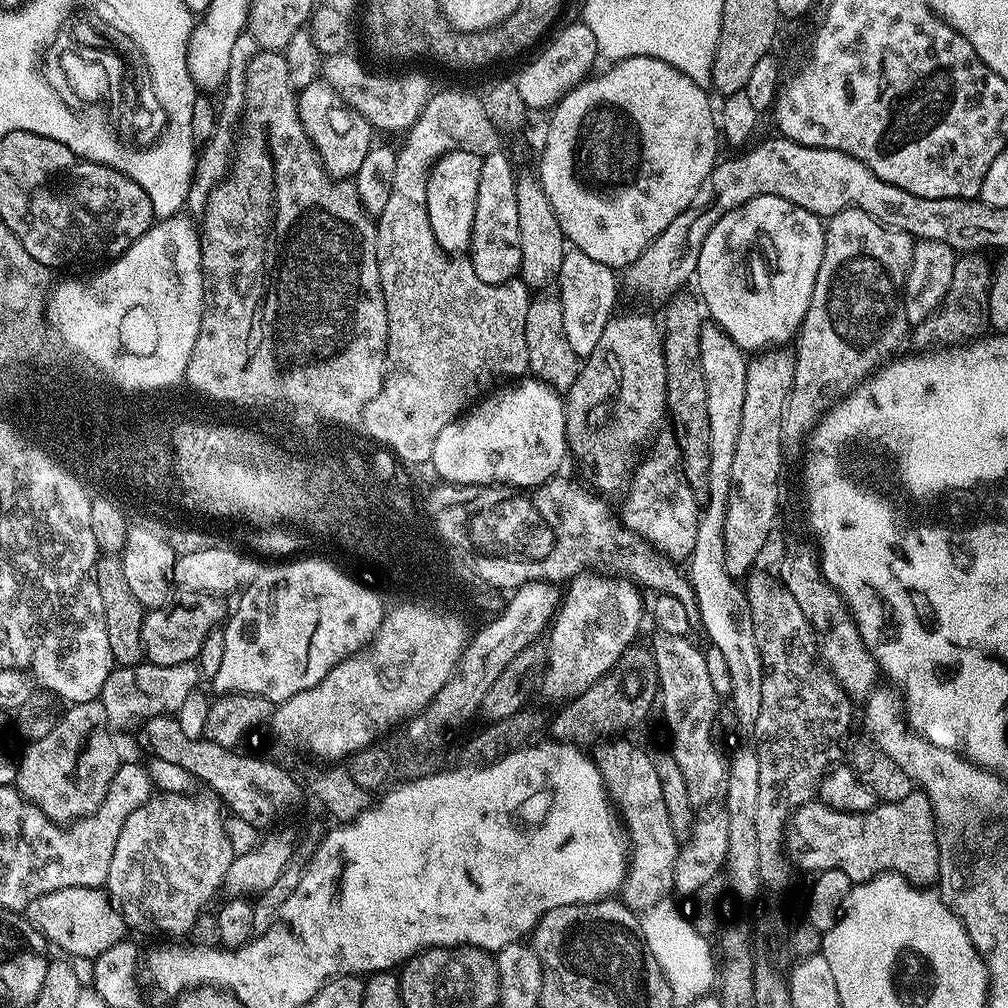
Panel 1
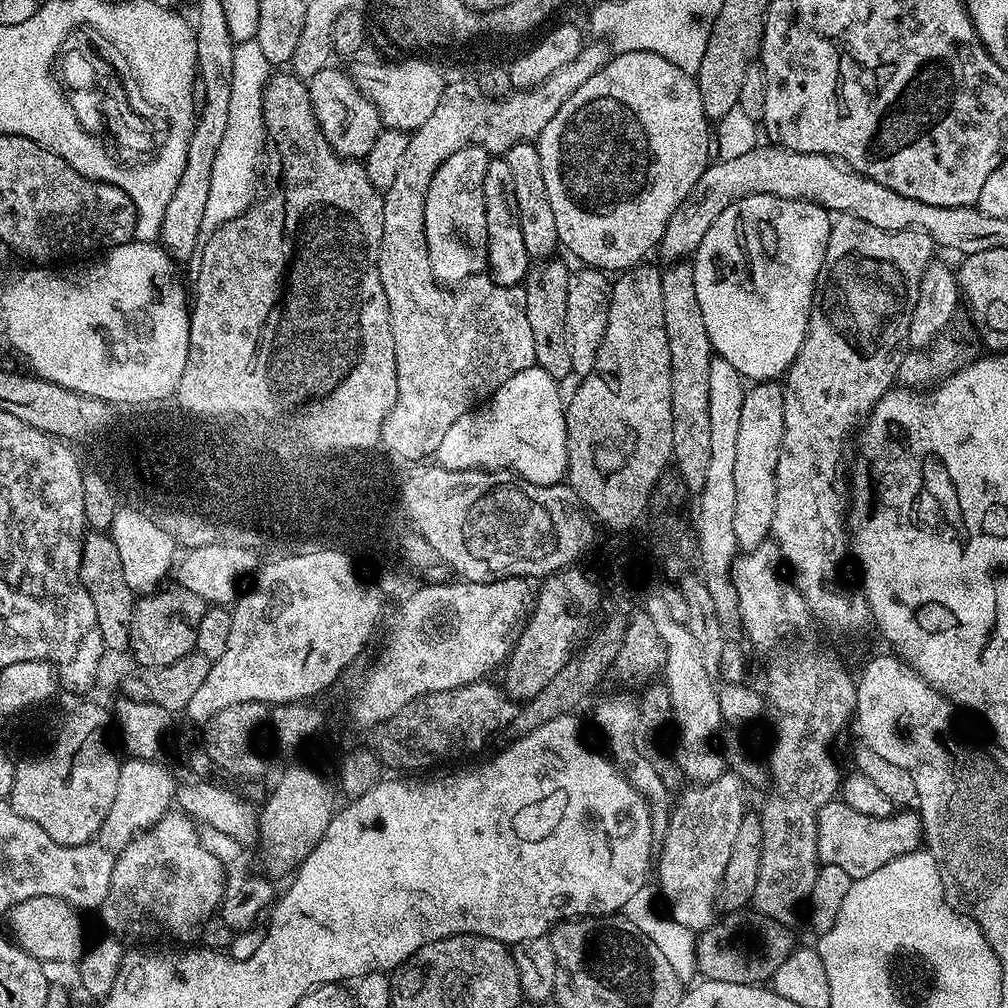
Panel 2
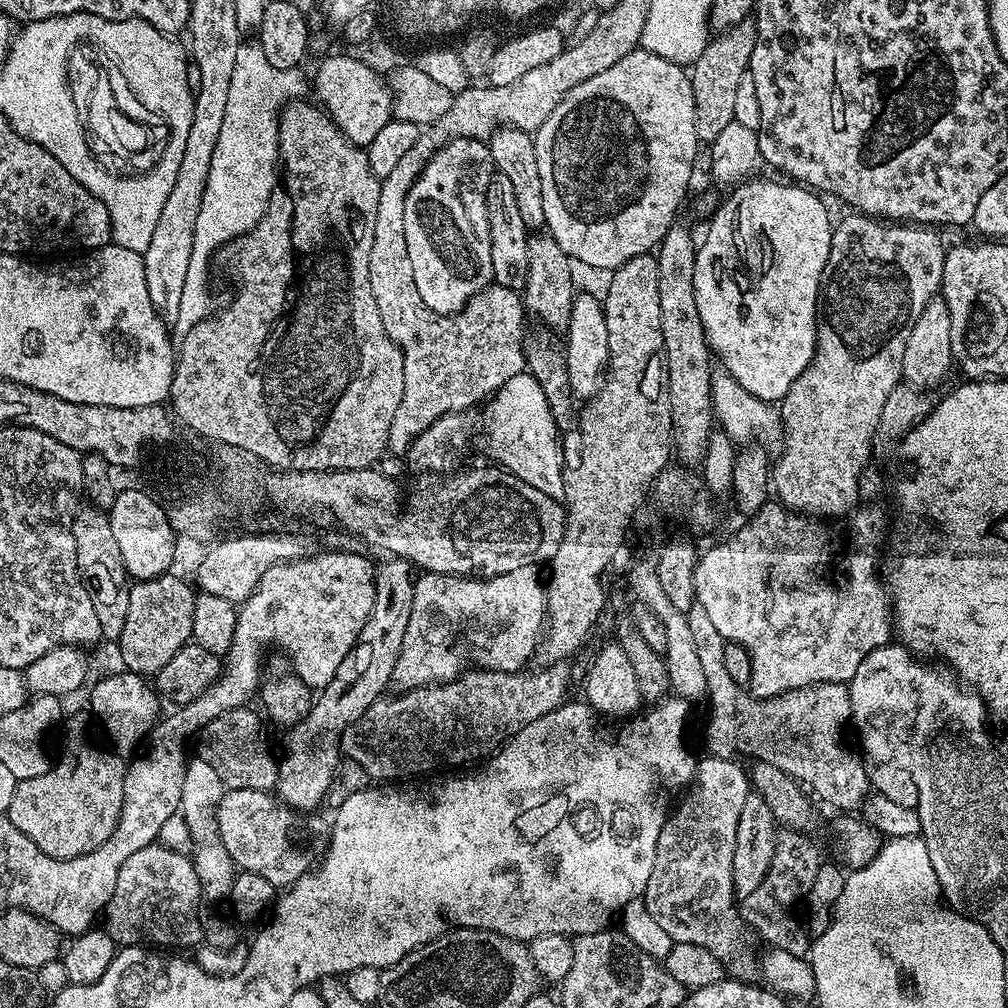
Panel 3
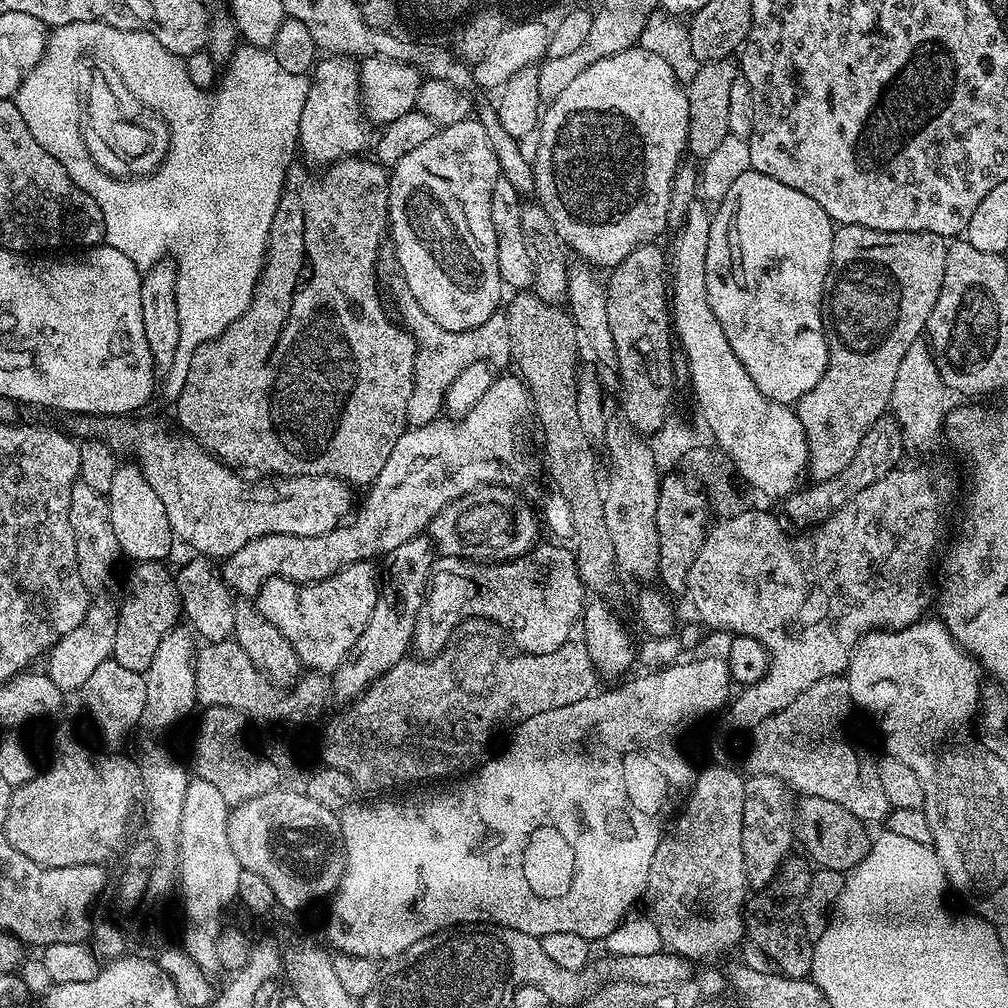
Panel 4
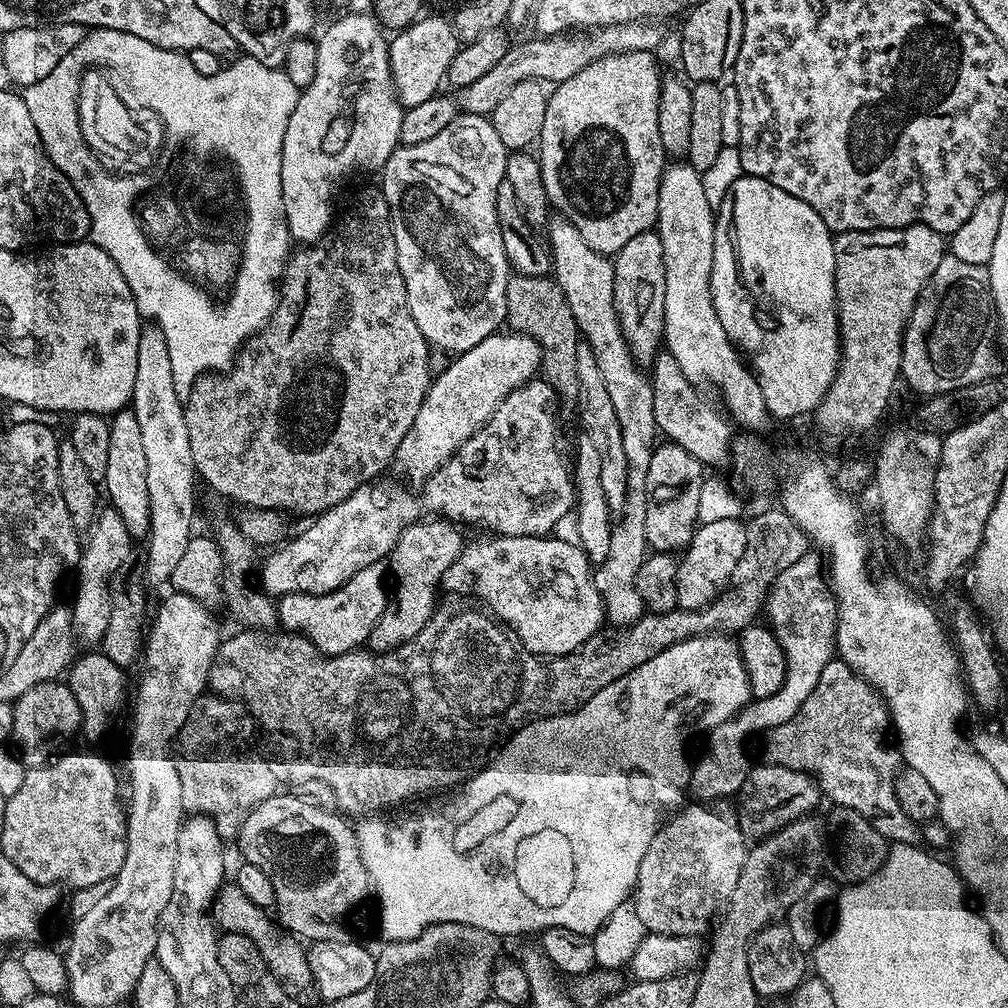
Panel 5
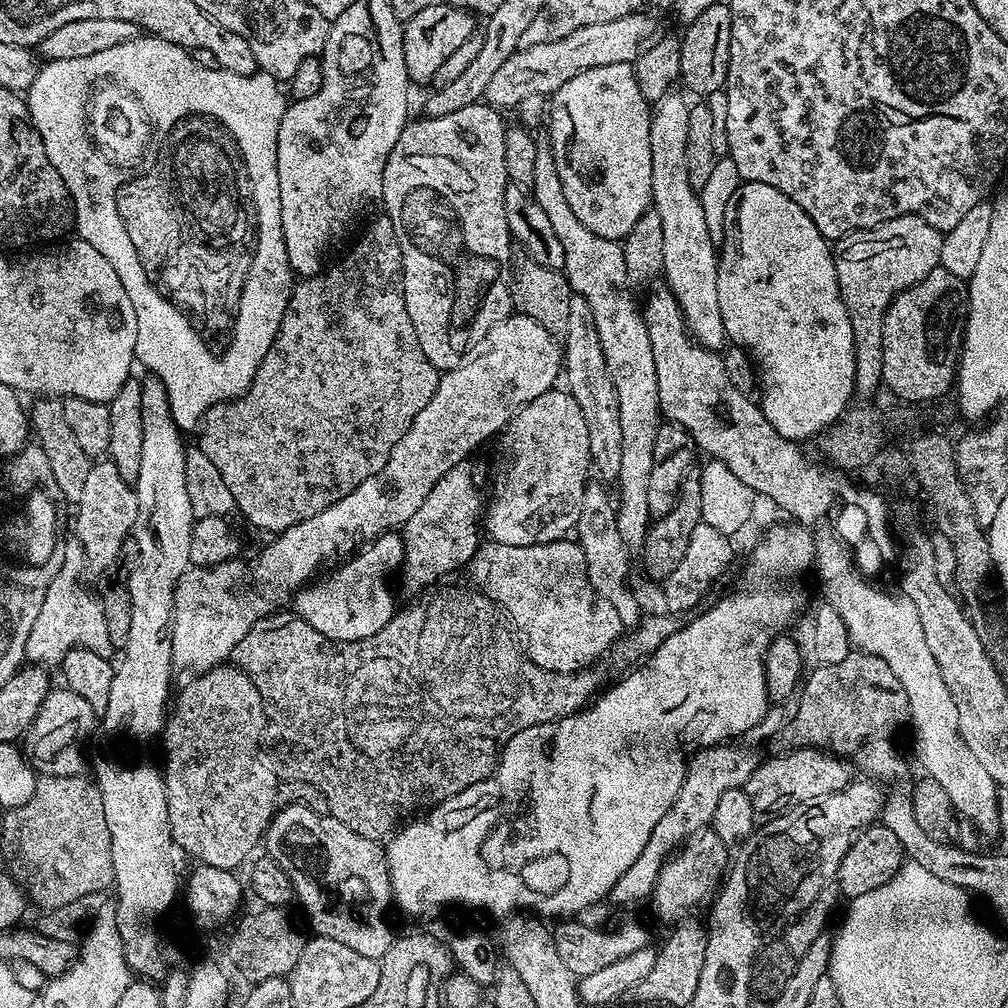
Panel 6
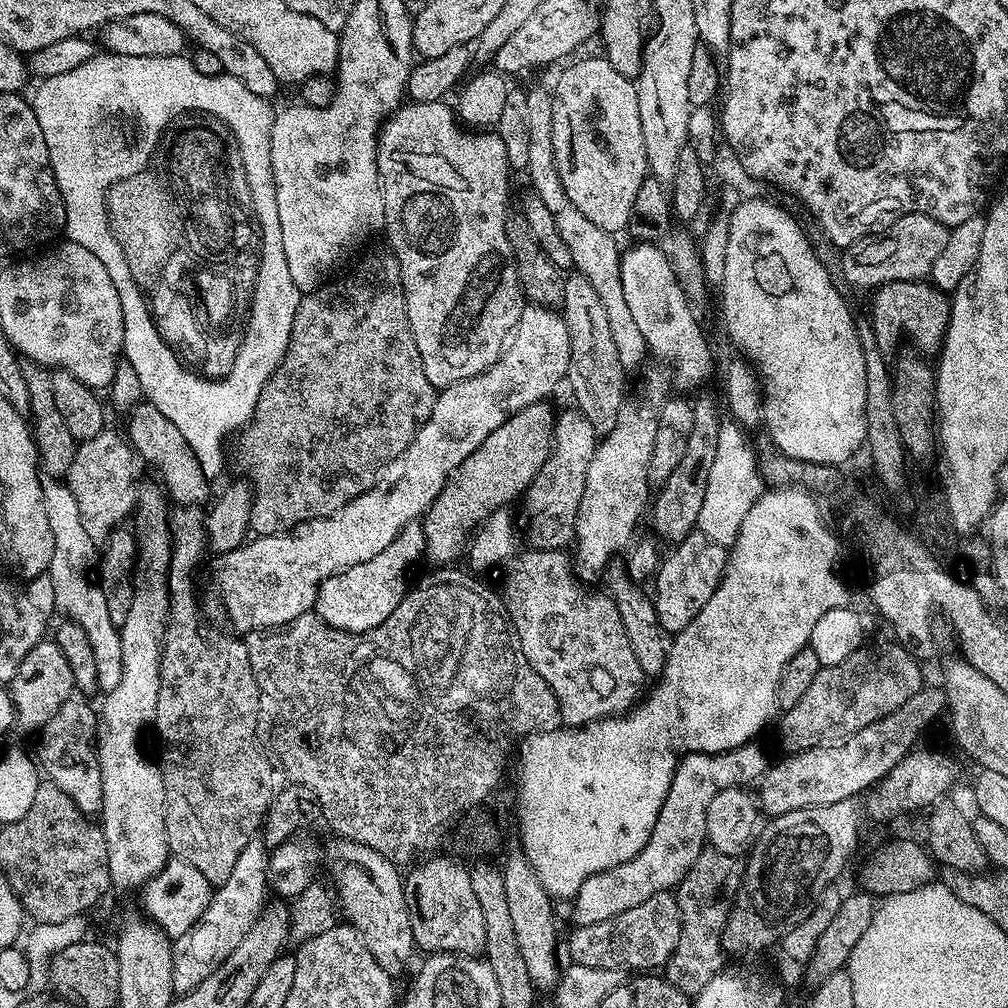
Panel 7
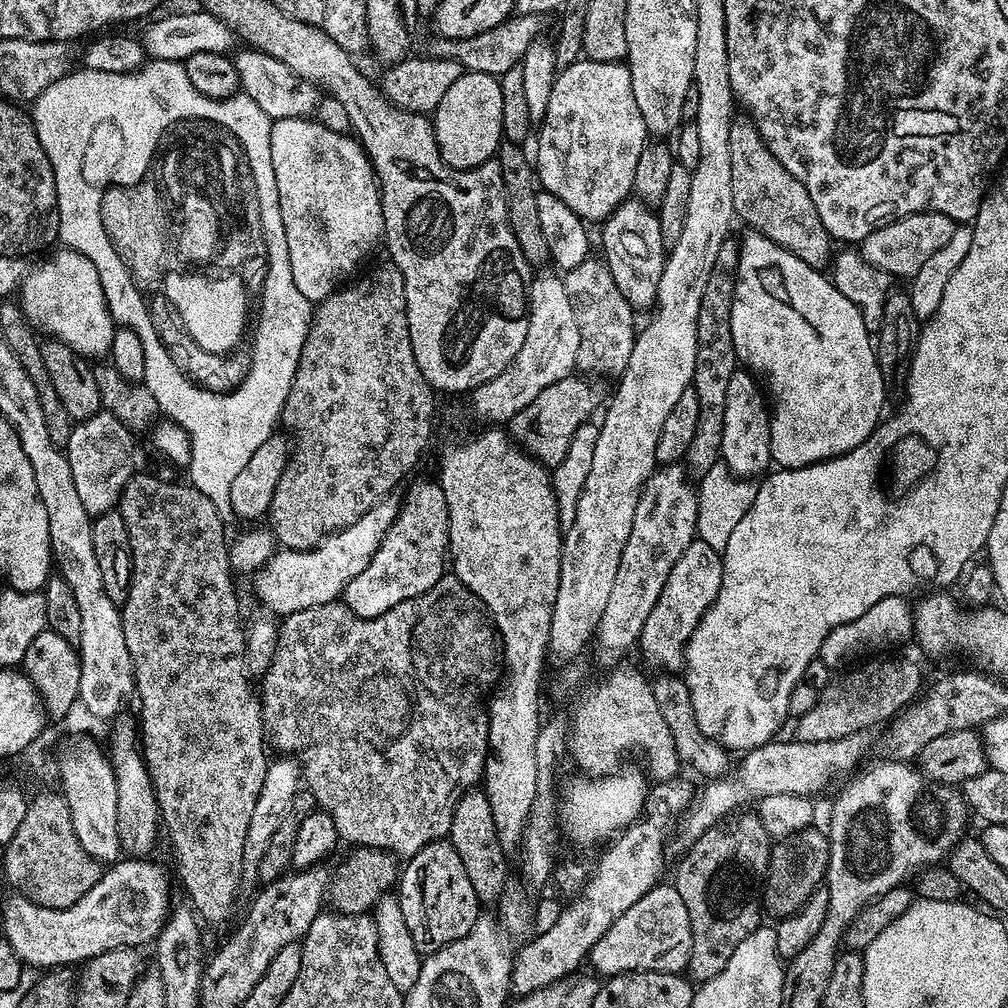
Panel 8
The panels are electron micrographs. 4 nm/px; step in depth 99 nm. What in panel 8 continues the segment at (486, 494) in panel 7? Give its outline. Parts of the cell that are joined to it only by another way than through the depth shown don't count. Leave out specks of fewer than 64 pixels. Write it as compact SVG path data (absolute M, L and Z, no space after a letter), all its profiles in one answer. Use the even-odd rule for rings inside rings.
M580 374L562 378L554 386L546 386L530 406L526 406L510 422L510 435L517 444L521 445L528 455L539 460L545 468L555 470L566 458L570 450L570 442L581 424L587 424L601 407L600 392L592 384L591 379Z

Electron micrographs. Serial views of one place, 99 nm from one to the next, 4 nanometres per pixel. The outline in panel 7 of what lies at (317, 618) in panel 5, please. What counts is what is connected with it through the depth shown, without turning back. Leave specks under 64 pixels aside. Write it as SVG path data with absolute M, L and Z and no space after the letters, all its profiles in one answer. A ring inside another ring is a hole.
M413 522L402 526L398 538L382 550L382 554L374 554L370 562L360 562L358 566L350 566L345 572L336 572L320 583L315 613L330 626L347 632L362 633L374 630L394 614L394 606L402 602L405 592L410 587L408 571L416 559L425 555L424 525Z

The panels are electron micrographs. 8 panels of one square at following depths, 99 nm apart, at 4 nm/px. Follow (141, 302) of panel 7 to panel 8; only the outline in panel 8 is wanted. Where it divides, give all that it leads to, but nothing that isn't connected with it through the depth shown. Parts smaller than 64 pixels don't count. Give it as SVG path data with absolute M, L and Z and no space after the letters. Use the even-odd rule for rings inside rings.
M153 60L145 63L143 68L137 72L123 72L122 74L106 74L106 70L90 70L83 66L68 72L58 82L46 86L42 94L31 105L30 119L34 130L38 134L38 142L42 142L42 150L46 150L46 158L50 158L50 166L54 170L54 182L56 183L56 197L58 198L58 214L60 215L59 243L66 248L72 248L75 252L80 252L98 270L98 276L102 278L102 288L106 294L108 309L113 321L117 325L134 330L138 338L142 338L142 350L146 354L146 374L143 384L154 394L154 402L158 402L161 413L167 419L173 420L186 434L192 443L192 458L186 465L188 472L187 479L218 510L218 514L228 518L232 516L230 506L230 482L238 478L242 470L246 470L246 462L250 462L250 457L254 455L254 450L270 438L281 423L284 414L284 403L286 402L292 383L296 377L296 371L302 358L302 348L308 337L308 331L312 325L312 314L314 311L313 301L308 300L299 292L298 286L294 286L294 274L290 274L290 254L286 246L286 230L282 226L282 214L280 213L280 203L278 202L278 186L274 178L274 162L270 162L270 130L272 121L266 114L262 114L262 109L258 102L254 102L250 97L237 94L225 100L215 100L206 98L206 94L198 94L186 78L186 70L183 63L178 60ZM177 116L181 116L184 124L184 150L178 146L178 154L172 154L172 146L166 146L160 150L160 180L156 180L156 192L108 192L106 198L100 198L100 188L108 184L108 180L136 180L140 172L144 172L144 164L148 164L148 152L152 152L152 144L156 144L157 136L160 136L161 129L165 125L175 123ZM192 196L204 196L204 348L200 351L204 354L204 380L196 378L190 370L186 370L174 354L178 354L178 346L170 344L162 332L158 332L158 326L154 322L154 304L158 300L158 254L160 254L160 240L170 240L168 228L164 226L162 230L156 228L158 222L172 222L176 212L182 212L186 218L186 198Z

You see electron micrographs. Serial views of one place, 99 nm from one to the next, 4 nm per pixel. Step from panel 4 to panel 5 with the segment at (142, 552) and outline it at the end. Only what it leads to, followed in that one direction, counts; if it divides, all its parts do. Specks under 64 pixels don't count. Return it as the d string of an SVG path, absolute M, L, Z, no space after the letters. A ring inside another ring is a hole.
M121 410L111 417L110 420L110 455L106 461L106 470L102 488L108 491L111 507L115 508L118 514L126 522L126 530L134 538L147 537L150 526L150 490L146 484L146 450L142 443L142 429L138 426L138 418L130 410Z

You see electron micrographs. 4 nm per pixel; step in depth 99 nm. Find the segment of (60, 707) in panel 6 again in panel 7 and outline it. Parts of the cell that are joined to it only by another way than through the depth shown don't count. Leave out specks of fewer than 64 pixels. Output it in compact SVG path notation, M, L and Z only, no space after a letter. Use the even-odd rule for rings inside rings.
M79 698L66 701L62 710L58 710L58 714L54 714L54 718L50 718L50 722L46 722L46 726L40 729L40 741L36 744L36 752L34 751L39 771L44 774L49 772L52 775L49 777L59 783L65 794L78 806L78 810L85 814L99 813L104 804L102 786L98 783L97 777L92 775L80 780L80 776L86 775L87 772L96 774L100 771L94 743L97 719L98 712L95 707L83 704Z

